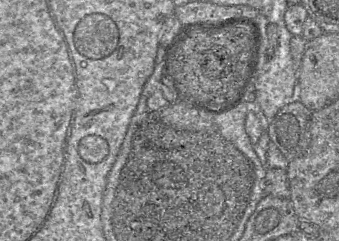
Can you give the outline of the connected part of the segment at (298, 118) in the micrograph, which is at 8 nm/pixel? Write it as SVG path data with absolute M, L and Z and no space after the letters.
M295 98L267 122L266 132L270 140L287 161L303 156L308 150L311 112Z

